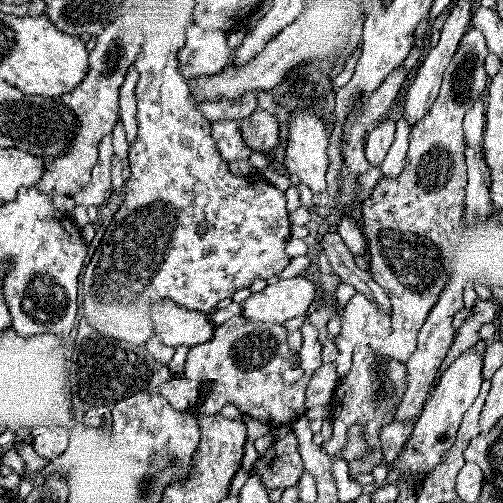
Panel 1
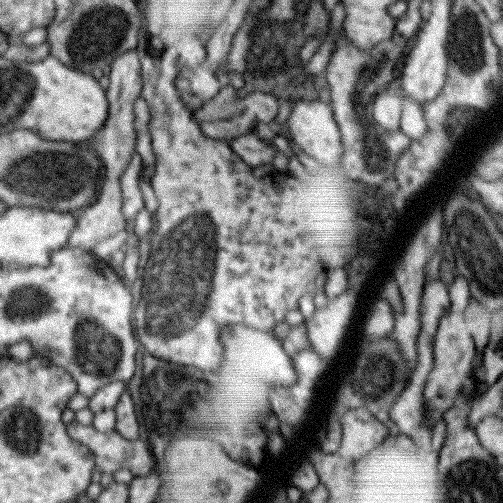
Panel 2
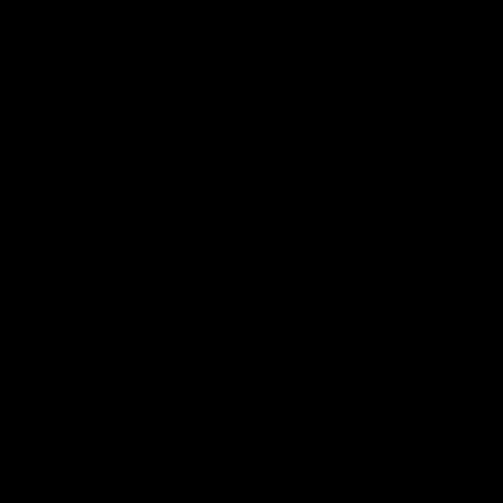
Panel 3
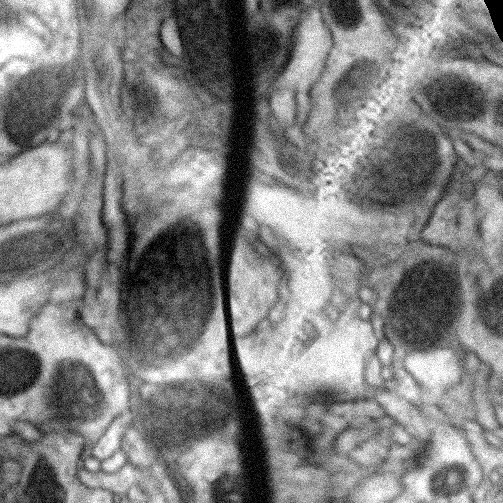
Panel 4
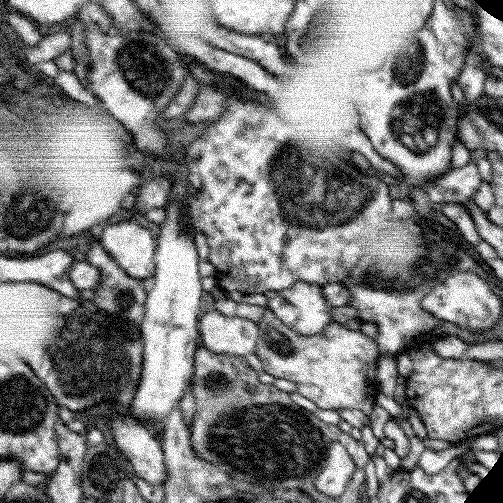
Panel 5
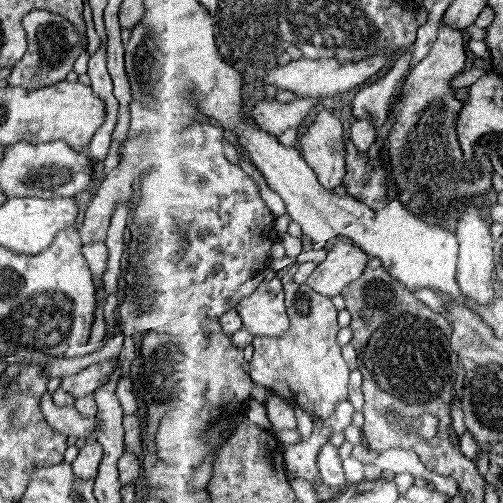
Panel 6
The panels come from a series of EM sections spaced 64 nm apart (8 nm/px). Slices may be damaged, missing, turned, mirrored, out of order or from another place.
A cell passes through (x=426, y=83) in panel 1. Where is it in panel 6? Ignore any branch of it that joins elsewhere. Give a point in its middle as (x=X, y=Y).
(x=375, y=101)

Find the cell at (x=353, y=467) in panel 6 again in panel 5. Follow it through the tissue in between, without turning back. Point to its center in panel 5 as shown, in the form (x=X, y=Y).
(x=392, y=460)

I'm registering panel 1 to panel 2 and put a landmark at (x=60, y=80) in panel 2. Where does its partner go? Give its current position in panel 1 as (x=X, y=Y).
(x=46, y=40)

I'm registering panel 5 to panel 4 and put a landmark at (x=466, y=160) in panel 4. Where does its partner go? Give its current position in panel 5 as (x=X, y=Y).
(x=81, y=427)

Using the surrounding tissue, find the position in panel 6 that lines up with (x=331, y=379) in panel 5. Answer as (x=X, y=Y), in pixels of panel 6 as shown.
(x=308, y=363)

